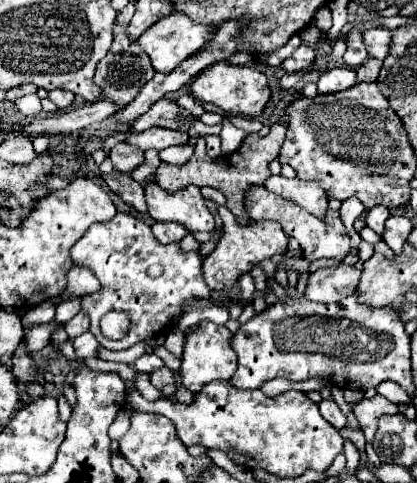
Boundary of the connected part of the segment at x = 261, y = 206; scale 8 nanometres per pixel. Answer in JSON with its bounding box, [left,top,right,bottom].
[244,185,350,261]

